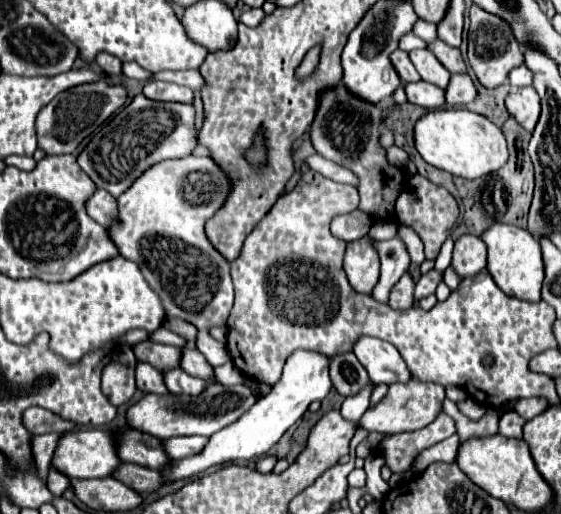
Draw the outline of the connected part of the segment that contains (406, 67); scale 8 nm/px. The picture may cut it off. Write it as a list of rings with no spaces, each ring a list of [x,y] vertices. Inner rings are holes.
[[[395,50],[395,52],[389,56],[389,60],[391,60],[393,68],[397,70],[397,74],[399,74],[399,78],[401,78],[403,84],[407,84],[407,82],[419,82],[419,80],[421,80],[419,74],[415,72],[415,68],[413,68],[407,52]]]

